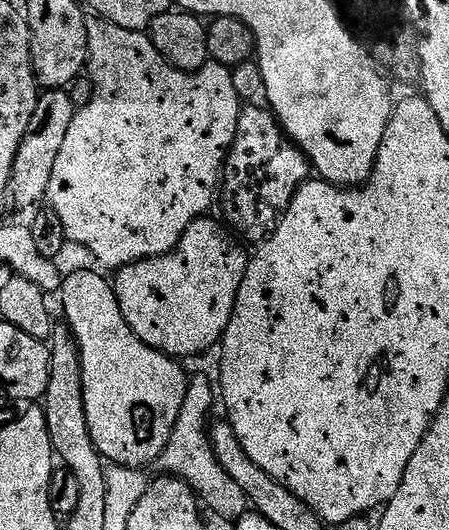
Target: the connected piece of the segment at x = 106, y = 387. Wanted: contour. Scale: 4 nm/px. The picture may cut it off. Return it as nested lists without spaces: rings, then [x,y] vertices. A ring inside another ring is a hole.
[[[77,269],[70,277],[68,274],[62,280],[59,294],[61,305],[65,308],[64,320],[72,329],[81,349],[83,403],[87,411],[87,427],[91,431],[95,447],[106,462],[125,465],[129,469],[141,469],[152,461],[154,464],[167,447],[191,381],[188,376],[185,378],[185,369],[181,366],[184,364],[178,358],[152,349],[139,339],[139,335],[135,335],[135,331],[131,331],[127,319],[123,319],[117,292],[114,291],[110,278],[105,278],[104,272],[93,269]]]

